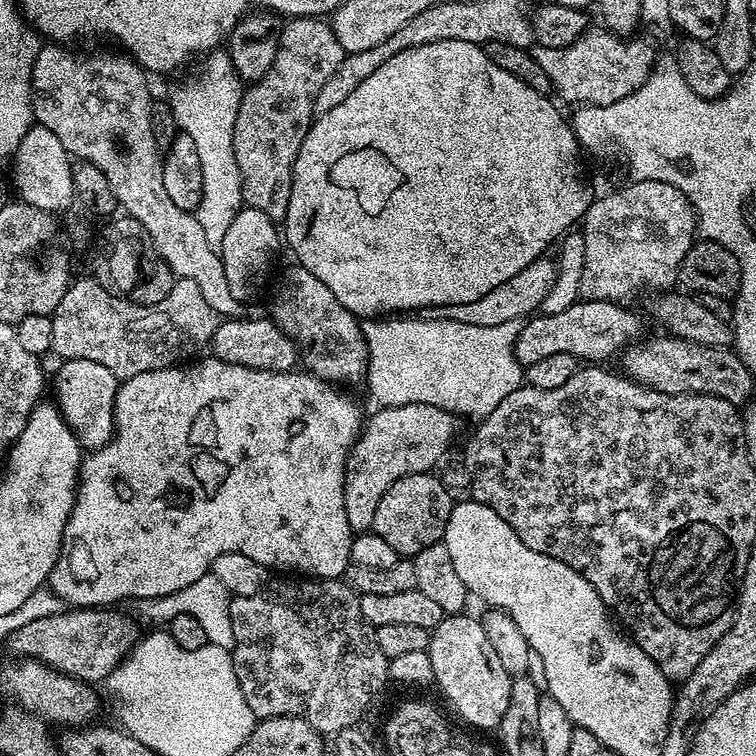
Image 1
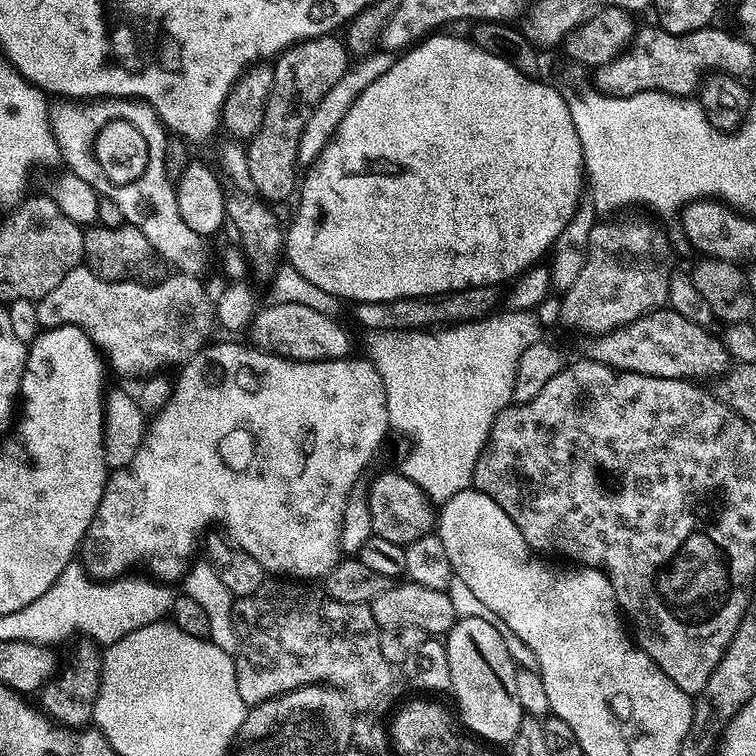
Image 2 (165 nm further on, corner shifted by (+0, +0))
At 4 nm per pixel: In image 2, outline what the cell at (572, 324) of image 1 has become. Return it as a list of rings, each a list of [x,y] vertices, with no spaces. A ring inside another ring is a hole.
[[[667,306],[656,309],[646,316],[640,316],[634,322],[626,326],[616,328],[606,336],[593,339],[588,348],[587,355],[600,364],[605,364],[618,372],[633,372],[634,374],[646,374],[654,378],[674,378],[675,380],[691,380],[693,382],[715,381],[724,375],[733,363],[732,355],[724,345],[723,339],[719,335],[715,336],[715,331],[696,325],[690,322],[690,318],[682,318],[673,308]]]

